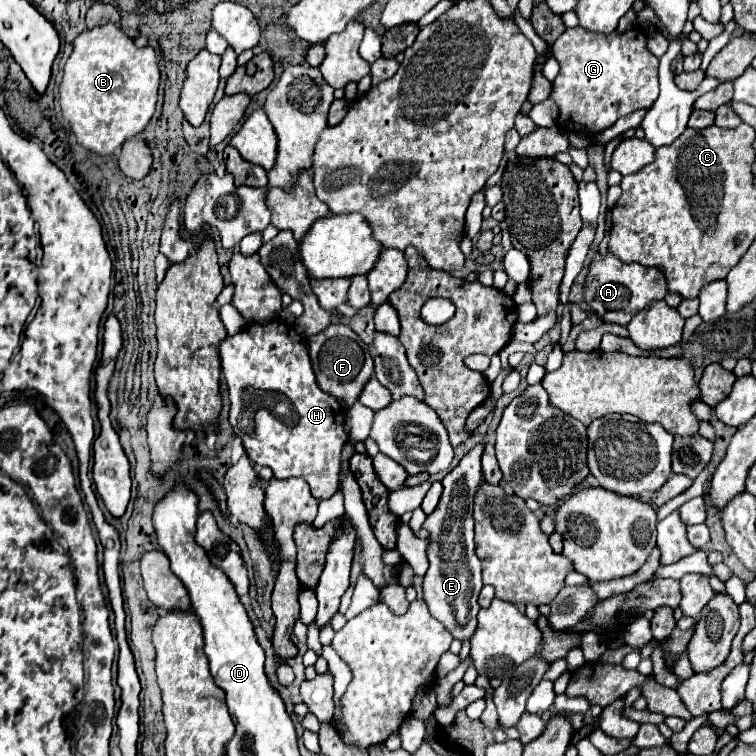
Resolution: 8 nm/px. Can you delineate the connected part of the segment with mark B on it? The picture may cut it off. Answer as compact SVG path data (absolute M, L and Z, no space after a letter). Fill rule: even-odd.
M105 24L83 30L75 38L59 84L59 104L63 118L71 124L83 148L99 156L113 156L125 140L145 130L155 112L157 90L159 66L155 50L149 46L137 48L117 24Z

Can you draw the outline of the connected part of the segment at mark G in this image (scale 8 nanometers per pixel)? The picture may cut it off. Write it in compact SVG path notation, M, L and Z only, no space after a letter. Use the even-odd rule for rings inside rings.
M633 26L623 34L611 32L605 37L585 28L569 28L551 44L551 54L561 64L551 98L559 106L557 124L563 132L597 134L615 124L617 118L639 108L651 108L653 100L657 100L659 58L647 50L647 32L641 26Z

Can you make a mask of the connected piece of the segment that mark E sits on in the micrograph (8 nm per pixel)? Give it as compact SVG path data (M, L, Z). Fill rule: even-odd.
M485 442L477 444L461 462L443 478L443 494L437 508L427 516L423 528L429 532L427 558L429 570L423 576L423 598L433 618L437 618L457 640L469 640L477 628L477 596L483 588L481 562L473 544L473 496L483 484L481 454Z

